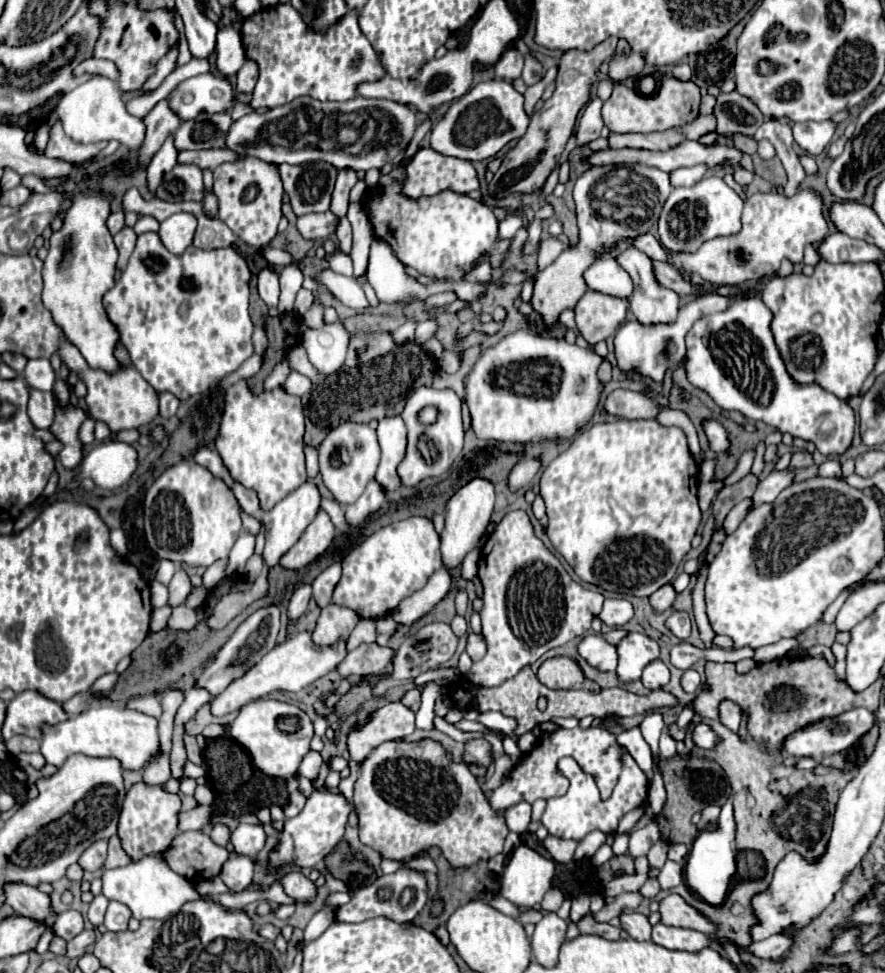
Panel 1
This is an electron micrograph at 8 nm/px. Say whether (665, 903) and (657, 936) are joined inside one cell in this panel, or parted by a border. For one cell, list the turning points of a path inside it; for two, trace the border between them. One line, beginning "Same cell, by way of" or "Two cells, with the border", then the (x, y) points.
Two cells, with the border (660, 923), (665, 924), (666, 926), (689, 928), (692, 930), (697, 930), (698, 932), (703, 932), (707, 935), (714, 936)

